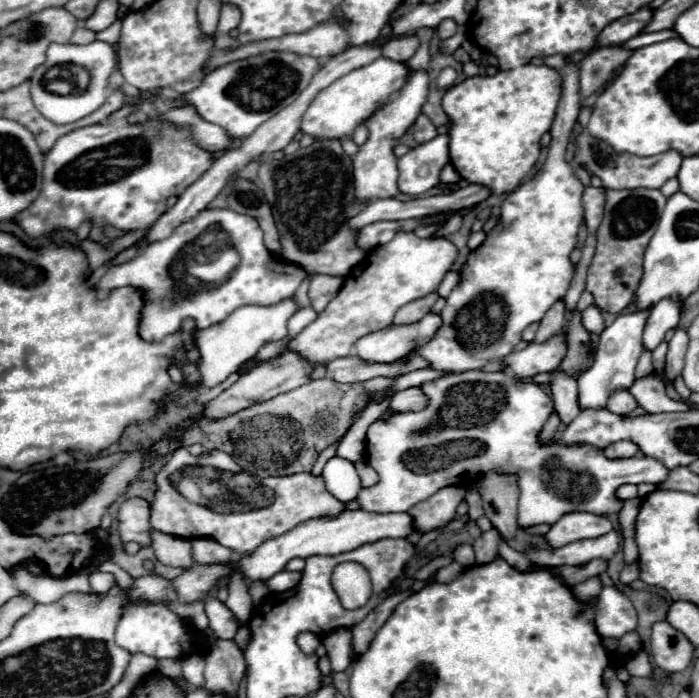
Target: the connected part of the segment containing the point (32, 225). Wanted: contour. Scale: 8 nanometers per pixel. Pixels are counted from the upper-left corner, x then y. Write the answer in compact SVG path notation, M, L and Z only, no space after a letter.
M166 122L126 124L124 128L114 128L110 124L76 128L60 136L54 148L44 154L42 192L38 194L36 202L28 206L28 210L22 210L16 216L16 220L32 238L50 234L60 228L76 230L84 220L90 220L90 238L100 244L110 244L110 240L102 234L104 226L112 224L124 232L152 226L166 212L166 200L170 196L180 196L192 182L196 182L196 178L200 178L212 166L212 162L212 154L194 144L188 130L170 126Z

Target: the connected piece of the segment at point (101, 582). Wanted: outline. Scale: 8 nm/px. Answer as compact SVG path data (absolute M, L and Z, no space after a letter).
M92 572L88 576L88 580L90 580L90 588L94 592L106 592L106 590L110 590L116 584L114 576L112 574L104 574L104 572Z

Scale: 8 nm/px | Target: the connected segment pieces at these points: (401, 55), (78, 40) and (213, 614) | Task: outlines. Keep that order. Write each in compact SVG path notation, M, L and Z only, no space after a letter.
M406 36L406 38L392 38L382 46L382 56L390 58L390 60L400 60L400 62L408 62L414 52L418 50L420 40L416 36Z
M78 26L76 32L74 32L72 38L70 38L72 44L90 44L90 42L94 42L94 40L96 40L96 32L92 32L92 30L84 28L84 26Z
M206 596L204 602L206 602L206 614L210 620L210 628L216 632L216 636L234 638L240 624L238 624L236 616L228 610L228 606L214 596Z

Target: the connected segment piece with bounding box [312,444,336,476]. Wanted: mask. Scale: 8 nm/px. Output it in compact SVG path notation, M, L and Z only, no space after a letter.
M332 444L332 446L328 446L320 456L318 456L318 460L316 460L316 464L314 464L314 468L312 468L312 474L314 476L320 476L320 472L322 472L322 468L324 468L324 464L334 456L334 452L336 452L336 444Z

